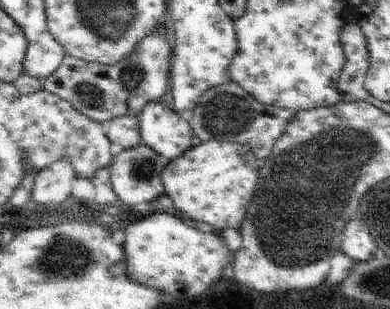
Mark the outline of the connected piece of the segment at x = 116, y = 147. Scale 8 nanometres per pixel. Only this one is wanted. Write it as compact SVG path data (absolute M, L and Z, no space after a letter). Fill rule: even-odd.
M118 116L106 124L106 135L110 140L111 154L119 156L124 150L141 143L137 116Z

